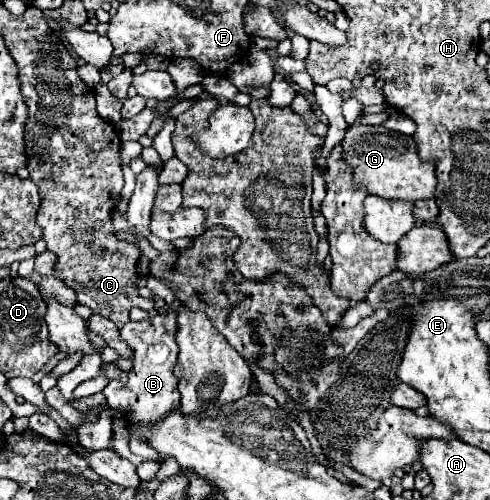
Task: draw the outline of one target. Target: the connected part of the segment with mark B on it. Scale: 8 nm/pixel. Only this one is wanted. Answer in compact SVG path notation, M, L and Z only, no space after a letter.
M176 311L172 313L158 313L154 317L142 319L142 321L130 321L120 329L122 339L134 349L134 369L128 373L128 381L122 387L118 381L110 381L104 387L104 395L110 407L122 409L128 413L128 419L132 421L132 441L130 451L134 455L140 455L144 459L156 459L158 453L146 443L148 429L166 417L180 401L178 395L178 377L174 375L174 365L178 357L178 345L176 345Z

